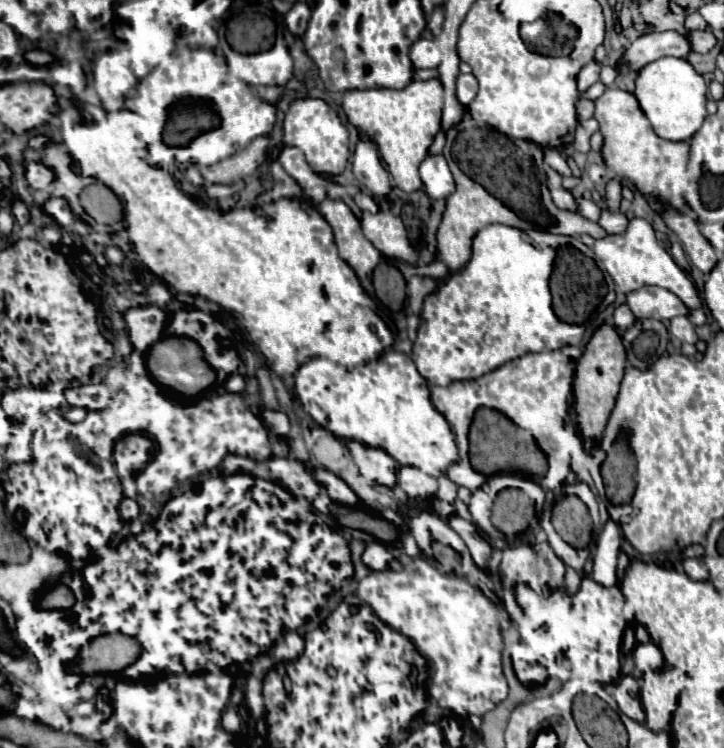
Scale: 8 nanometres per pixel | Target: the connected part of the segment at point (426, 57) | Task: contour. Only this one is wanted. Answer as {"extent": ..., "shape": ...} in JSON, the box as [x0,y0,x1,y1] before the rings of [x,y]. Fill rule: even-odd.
{"extent":[411,40,441,68],"shape":[[[417,40],[411,46],[411,62],[415,68],[437,68],[441,62],[441,52],[433,40]]]}

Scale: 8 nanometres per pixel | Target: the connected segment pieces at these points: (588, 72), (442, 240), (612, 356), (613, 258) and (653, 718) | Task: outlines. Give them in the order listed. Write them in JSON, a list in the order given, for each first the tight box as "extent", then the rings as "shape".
[{"extent":[577,62,601,92],"shape":[[[591,62],[591,64],[587,64],[587,66],[581,68],[581,72],[577,76],[577,88],[579,88],[579,92],[585,92],[591,84],[595,84],[599,80],[599,70],[601,70],[601,66],[597,62]]]},{"extent":[437,162,531,272],"shape":[[[455,162],[451,164],[451,168],[453,168],[457,190],[447,198],[447,208],[443,212],[441,226],[437,230],[437,248],[439,248],[439,254],[441,254],[441,262],[445,262],[451,272],[455,272],[455,270],[461,270],[469,262],[469,258],[471,258],[471,240],[487,224],[495,224],[497,222],[497,224],[513,226],[513,228],[519,228],[519,230],[527,230],[527,228],[531,228],[531,224],[527,220],[519,218],[499,198],[491,196],[481,184],[477,184],[475,180],[465,176],[457,168]]]},{"extent":[573,324,625,448],"shape":[[[601,324],[587,342],[585,352],[577,364],[575,388],[573,388],[573,410],[577,414],[575,418],[587,448],[591,448],[595,440],[601,438],[603,434],[603,428],[619,394],[623,370],[625,370],[625,348],[621,346],[621,334],[617,334],[617,330],[613,330],[611,324]]]},{"extent":[593,218,701,308],"shape":[[[631,218],[627,230],[617,236],[605,236],[601,240],[595,240],[593,246],[595,256],[603,262],[609,276],[615,280],[615,286],[619,292],[625,294],[625,290],[637,290],[641,286],[661,286],[669,292],[673,292],[677,298],[685,302],[687,308],[699,308],[701,298],[685,274],[683,268],[677,266],[677,262],[667,254],[667,250],[657,242],[653,226],[643,218]]]},{"extent":[641,670,681,732],"shape":[[[667,670],[653,672],[655,680],[645,680],[641,688],[641,700],[647,712],[647,728],[659,732],[669,726],[671,716],[679,704],[681,686],[675,682]]]}]

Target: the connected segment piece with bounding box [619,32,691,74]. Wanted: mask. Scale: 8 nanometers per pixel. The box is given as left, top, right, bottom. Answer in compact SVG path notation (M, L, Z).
M649 32L639 36L623 54L619 62L619 72L639 72L645 64L663 58L663 56L675 56L675 58L687 58L691 52L689 42L679 32Z

